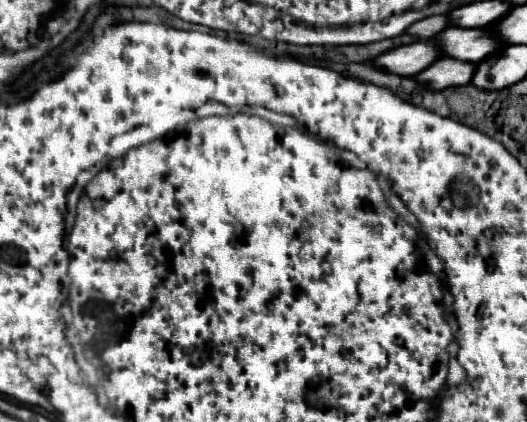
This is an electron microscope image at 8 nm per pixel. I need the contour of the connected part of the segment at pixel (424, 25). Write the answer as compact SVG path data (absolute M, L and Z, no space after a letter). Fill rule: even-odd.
M431 16L431 18L425 18L425 20L419 20L415 22L407 32L417 36L419 40L429 40L429 38L435 38L439 32L443 32L449 22L447 22L449 16Z

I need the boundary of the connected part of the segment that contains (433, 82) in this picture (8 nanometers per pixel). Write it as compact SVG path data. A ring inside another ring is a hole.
M439 58L429 66L429 70L423 70L415 80L431 90L445 90L451 86L465 86L471 82L473 74L477 70L477 64L473 62L461 62L455 58Z

